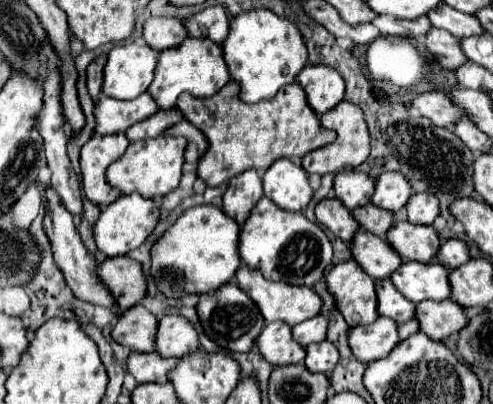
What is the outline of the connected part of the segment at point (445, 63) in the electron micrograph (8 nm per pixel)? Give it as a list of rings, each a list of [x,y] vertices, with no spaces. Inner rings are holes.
[[[431,28],[431,30],[427,32],[425,46],[429,48],[431,56],[433,56],[437,62],[441,62],[443,68],[457,70],[459,66],[463,66],[465,62],[469,62],[469,58],[467,58],[467,56],[463,54],[463,50],[461,50],[459,38],[447,34],[445,30]]]

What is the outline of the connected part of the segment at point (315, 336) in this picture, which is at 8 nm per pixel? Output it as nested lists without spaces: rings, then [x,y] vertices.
[[[317,314],[297,326],[293,326],[293,338],[301,346],[309,346],[313,342],[321,342],[327,338],[327,318]]]

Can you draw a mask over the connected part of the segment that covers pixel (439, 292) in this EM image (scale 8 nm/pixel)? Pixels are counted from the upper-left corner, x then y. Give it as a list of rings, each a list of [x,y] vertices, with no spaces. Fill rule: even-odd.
[[[405,262],[391,276],[395,288],[405,294],[411,302],[419,304],[423,300],[447,300],[451,298],[449,286],[451,270],[439,262]]]

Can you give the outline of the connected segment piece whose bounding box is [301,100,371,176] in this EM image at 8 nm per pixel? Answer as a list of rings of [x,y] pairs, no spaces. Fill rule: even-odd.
[[[341,100],[333,110],[329,110],[327,114],[321,116],[321,124],[323,128],[331,128],[337,132],[337,138],[335,142],[323,146],[323,148],[317,148],[313,152],[309,152],[307,156],[303,156],[301,160],[301,166],[309,172],[309,174],[329,174],[329,172],[335,172],[337,168],[341,170],[343,166],[353,166],[357,168],[359,164],[363,164],[367,158],[369,158],[369,150],[371,150],[371,134],[369,134],[369,128],[367,128],[367,122],[365,122],[365,116],[363,116],[363,110],[353,104],[353,102],[347,102],[347,100]]]

